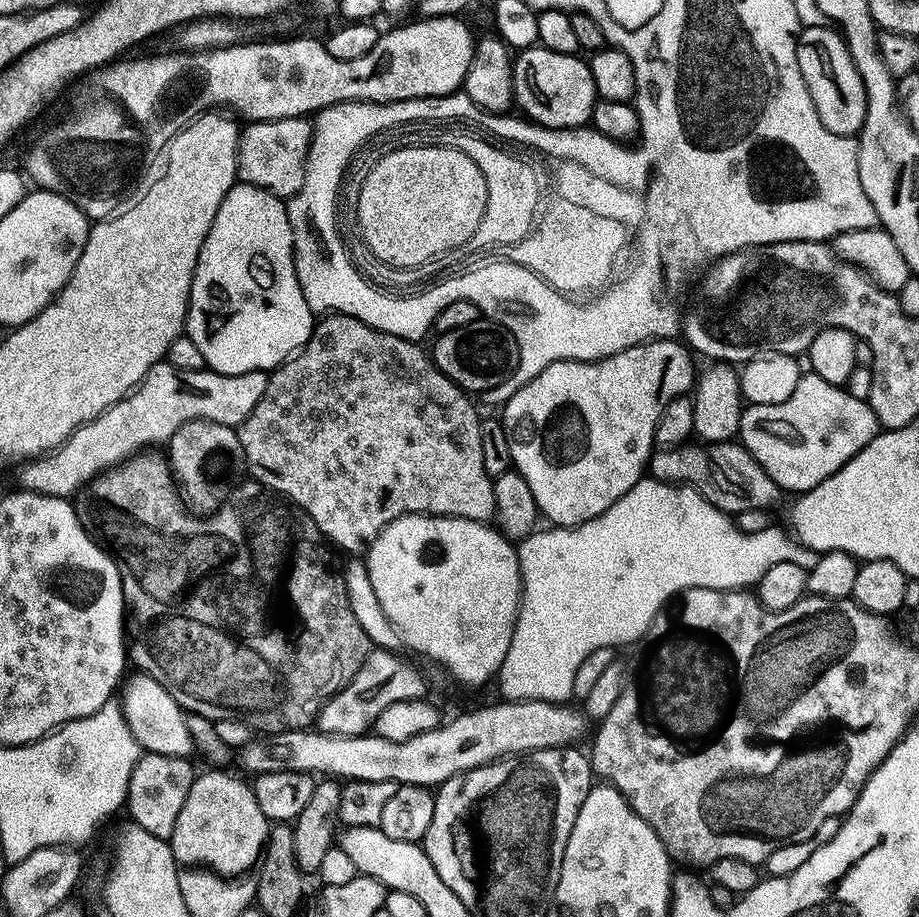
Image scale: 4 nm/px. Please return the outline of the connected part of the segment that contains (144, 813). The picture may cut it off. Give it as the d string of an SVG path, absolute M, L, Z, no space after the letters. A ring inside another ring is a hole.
M144 752L134 766L128 783L126 812L129 812L131 823L142 826L142 830L150 830L158 838L171 841L174 822L178 822L178 814L182 810L182 802L186 802L186 794L190 794L190 786L194 779L191 759L182 756L167 756Z

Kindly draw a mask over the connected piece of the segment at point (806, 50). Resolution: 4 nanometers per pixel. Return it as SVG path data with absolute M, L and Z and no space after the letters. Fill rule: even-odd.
M832 26L805 27L797 39L796 53L800 73L808 87L812 105L818 110L818 118L822 118L822 126L826 126L826 130L834 134L856 136L866 118L868 95L864 89L864 82L852 61L848 45L844 43L843 35Z

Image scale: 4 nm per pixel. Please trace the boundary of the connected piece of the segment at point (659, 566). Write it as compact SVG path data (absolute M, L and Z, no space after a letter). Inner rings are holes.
M642 478L637 484L640 485L640 488L634 485L629 492L622 494L622 498L618 498L618 502L614 502L614 506L610 506L610 510L606 510L601 516L590 522L579 524L577 528L552 526L549 527L549 532L537 530L531 536L526 536L519 541L518 555L522 581L520 611L516 614L516 625L510 642L510 650L506 650L506 658L498 673L500 692L504 695L501 697L505 701L545 700L551 704L567 701L574 690L574 673L578 671L578 665L588 655L594 654L594 650L599 648L615 649L616 644L628 644L631 640L636 640L639 636L643 637L647 633L653 618L677 595L676 572L680 572L680 568L684 568L684 584L690 584L693 588L744 590L755 585L772 566L779 564L776 560L772 560L772 556L776 556L776 552L780 552L780 548L776 548L776 540L772 540L772 536L776 536L776 526L761 530L764 534L764 556L752 556L752 552L756 552L756 540L748 540L748 533L744 533L736 527L735 519L729 513L714 507L701 492L696 491L695 487L669 484L655 478Z

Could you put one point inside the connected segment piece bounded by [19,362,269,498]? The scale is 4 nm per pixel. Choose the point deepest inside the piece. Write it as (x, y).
(166, 398)

